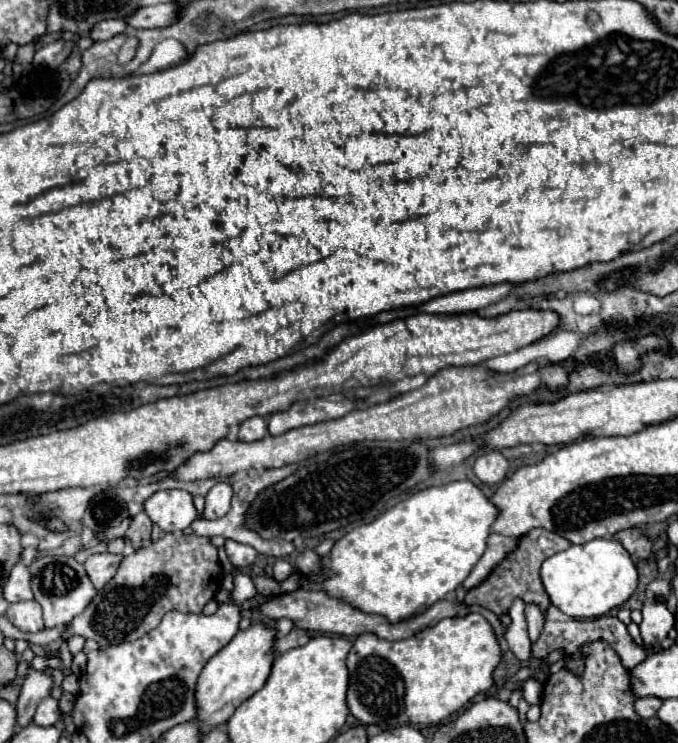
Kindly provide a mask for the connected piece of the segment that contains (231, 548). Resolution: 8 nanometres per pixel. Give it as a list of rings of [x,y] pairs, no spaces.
[[[228,539],[224,547],[226,547],[226,555],[228,555],[230,563],[232,563],[234,567],[238,567],[238,569],[250,567],[250,565],[254,563],[256,555],[258,555],[254,547],[244,545],[244,543],[238,543],[238,541],[232,541],[232,539]]]

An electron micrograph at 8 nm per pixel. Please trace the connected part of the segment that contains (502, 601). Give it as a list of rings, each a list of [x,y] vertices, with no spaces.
[[[532,529],[530,533],[526,533],[520,539],[518,547],[512,553],[506,555],[506,559],[488,575],[488,579],[482,585],[468,591],[464,601],[468,605],[482,605],[482,607],[490,609],[492,613],[502,615],[502,613],[506,613],[510,609],[514,597],[518,595],[520,599],[524,599],[524,603],[536,603],[542,609],[548,609],[550,597],[548,597],[548,593],[546,593],[546,589],[544,589],[544,585],[540,581],[540,565],[542,565],[544,559],[548,559],[554,553],[560,553],[560,551],[564,551],[568,547],[570,547],[570,541],[566,541],[564,537],[560,537],[556,533],[546,531],[546,529]]]

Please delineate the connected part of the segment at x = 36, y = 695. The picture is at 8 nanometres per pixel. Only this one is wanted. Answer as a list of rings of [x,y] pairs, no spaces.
[[[30,671],[22,683],[20,697],[16,703],[18,711],[18,725],[26,727],[34,719],[34,709],[42,699],[50,695],[50,689],[54,685],[54,677],[48,671]]]

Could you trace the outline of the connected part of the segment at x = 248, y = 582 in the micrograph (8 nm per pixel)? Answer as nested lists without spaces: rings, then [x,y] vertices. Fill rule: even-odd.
[[[234,569],[234,589],[232,589],[232,601],[236,605],[240,605],[242,601],[250,599],[256,595],[256,587],[254,587],[254,581],[252,577],[246,573],[246,571],[238,571]]]

